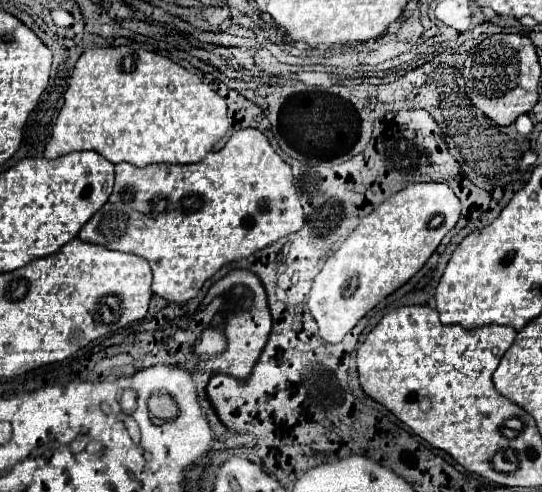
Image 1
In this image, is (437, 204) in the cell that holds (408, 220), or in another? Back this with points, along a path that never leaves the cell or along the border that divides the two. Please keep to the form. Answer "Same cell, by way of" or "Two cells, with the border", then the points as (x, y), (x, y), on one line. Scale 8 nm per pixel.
Same cell, by way of (420, 211)

